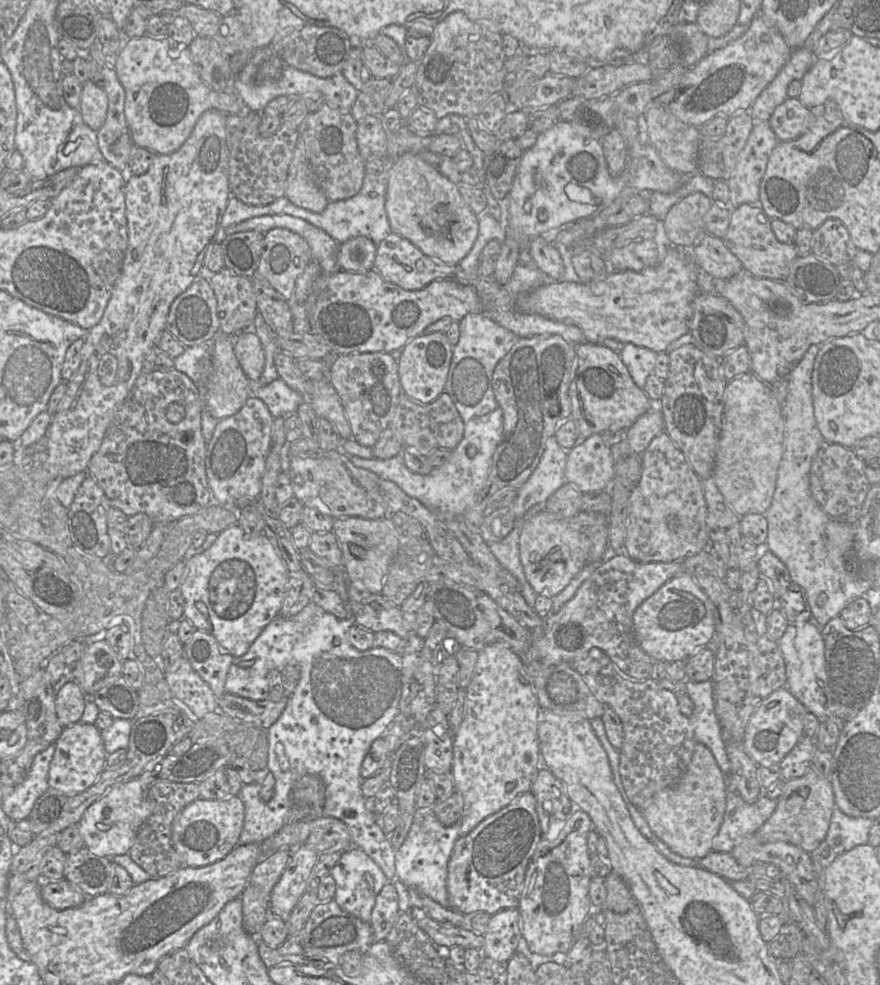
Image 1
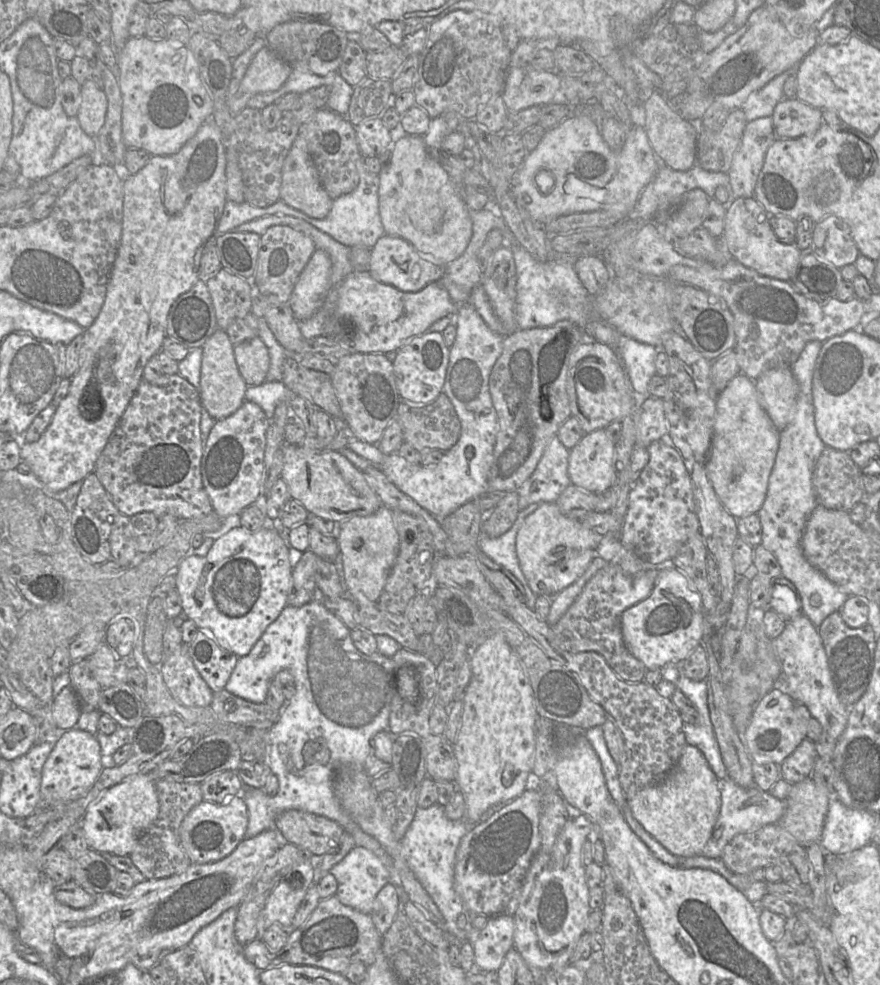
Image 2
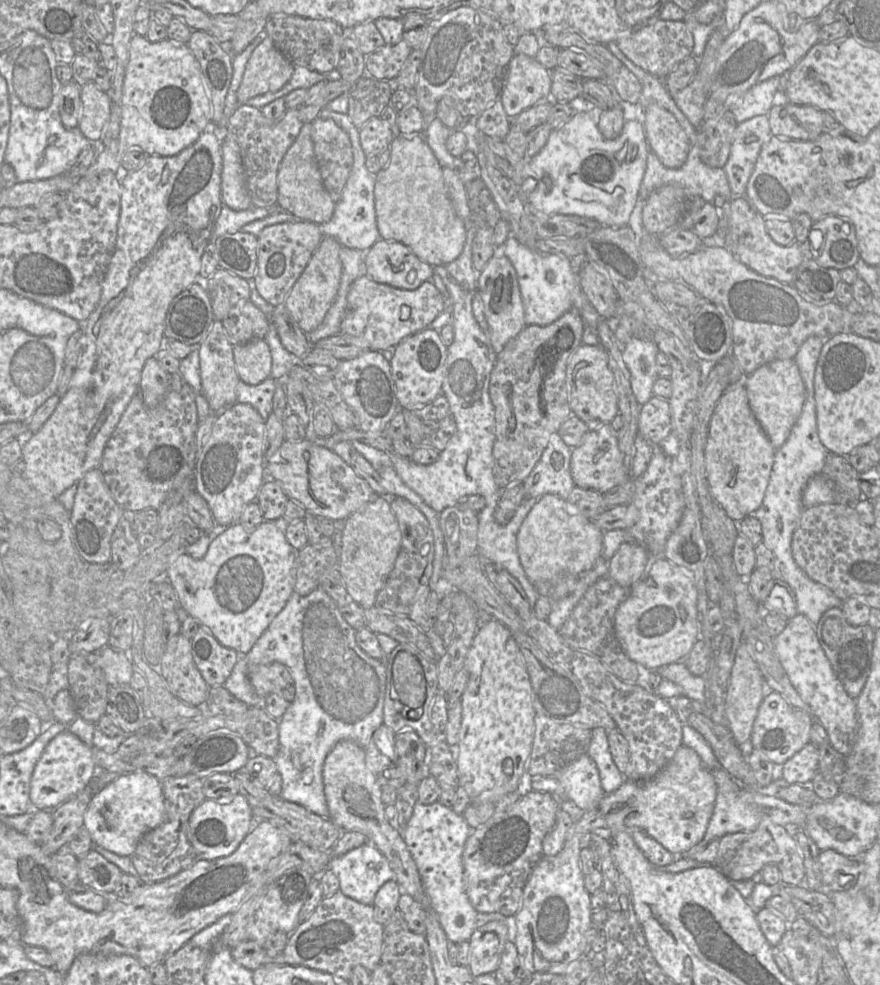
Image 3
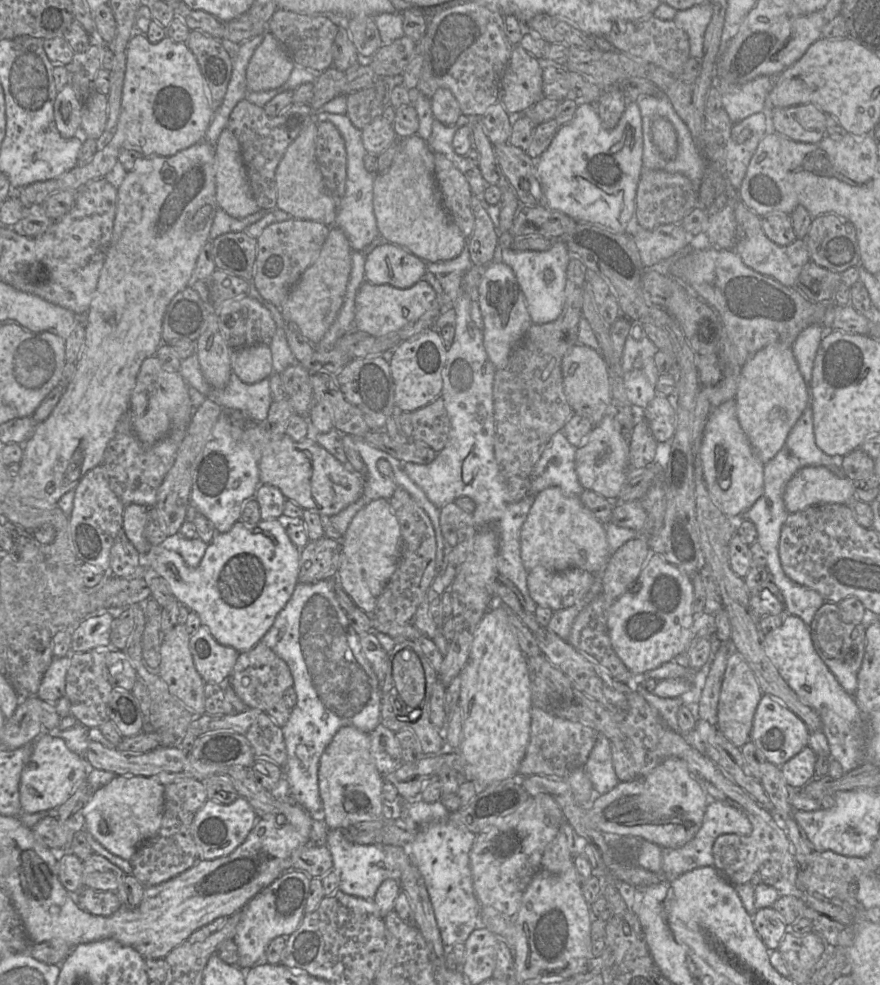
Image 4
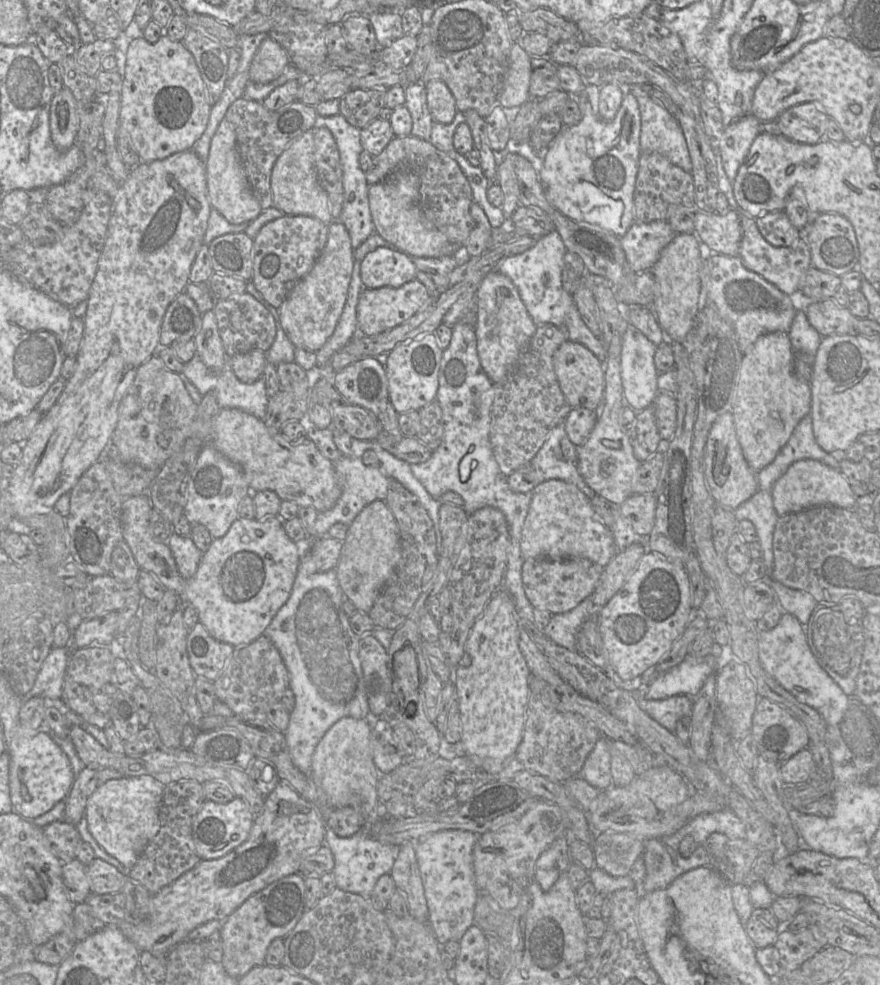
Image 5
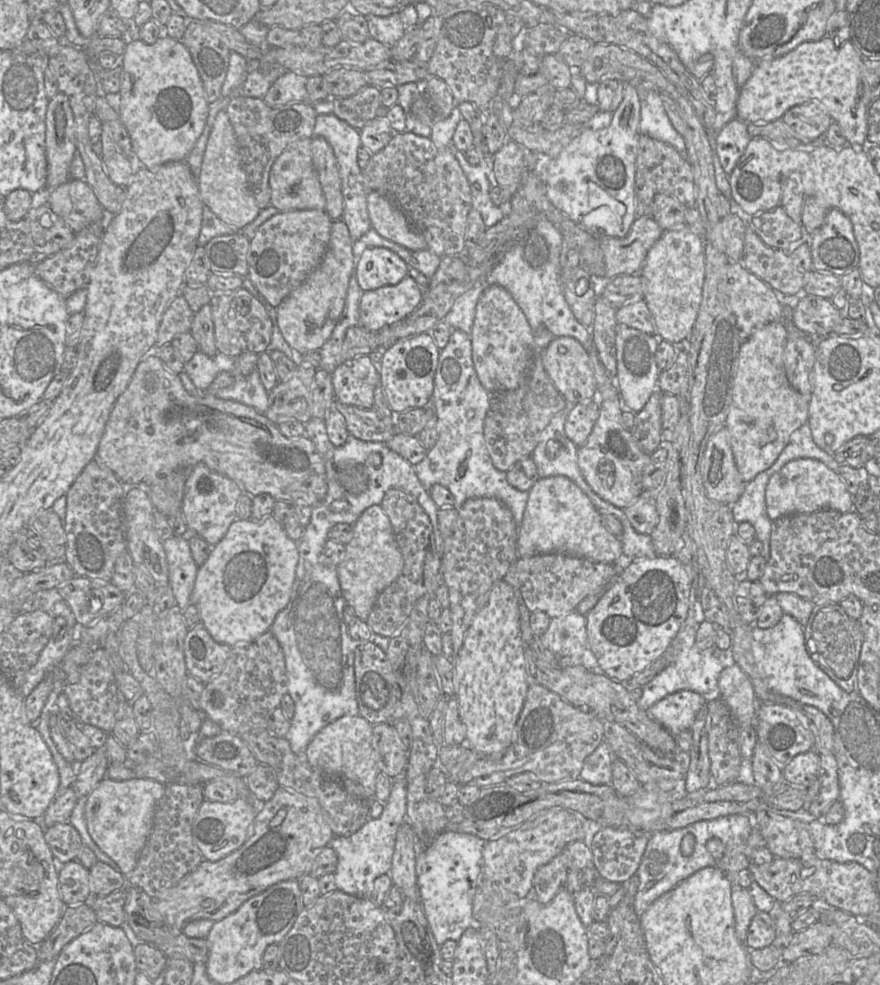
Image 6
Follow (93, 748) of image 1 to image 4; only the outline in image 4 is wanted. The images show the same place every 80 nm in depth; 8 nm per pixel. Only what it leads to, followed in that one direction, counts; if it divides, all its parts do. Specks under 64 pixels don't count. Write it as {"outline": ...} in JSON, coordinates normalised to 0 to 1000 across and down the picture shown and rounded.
{"outline":[[[50,742],[36,755],[36,764],[27,778],[22,808],[25,825],[64,823],[99,790],[101,778],[97,769],[78,761],[69,749]]]}

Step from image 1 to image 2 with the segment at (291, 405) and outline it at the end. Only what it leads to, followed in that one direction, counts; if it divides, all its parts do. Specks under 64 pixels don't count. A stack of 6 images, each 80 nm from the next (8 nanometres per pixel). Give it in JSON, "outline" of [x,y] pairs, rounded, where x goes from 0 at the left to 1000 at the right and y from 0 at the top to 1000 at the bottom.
{"outline":[[[301,387],[292,392],[282,392],[278,406],[294,411],[302,423],[308,426],[314,412],[320,407],[330,408],[331,398],[320,387]]]}

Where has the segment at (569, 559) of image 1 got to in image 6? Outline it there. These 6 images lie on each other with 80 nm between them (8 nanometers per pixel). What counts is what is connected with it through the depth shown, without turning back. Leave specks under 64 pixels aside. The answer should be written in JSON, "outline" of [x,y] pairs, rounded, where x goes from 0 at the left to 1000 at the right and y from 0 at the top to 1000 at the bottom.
{"outline":[[[625,483],[614,485],[601,498],[589,536],[588,560],[590,565],[642,561],[675,571],[697,572],[708,562],[708,556],[705,546],[690,537],[684,523],[653,489],[642,483]]]}

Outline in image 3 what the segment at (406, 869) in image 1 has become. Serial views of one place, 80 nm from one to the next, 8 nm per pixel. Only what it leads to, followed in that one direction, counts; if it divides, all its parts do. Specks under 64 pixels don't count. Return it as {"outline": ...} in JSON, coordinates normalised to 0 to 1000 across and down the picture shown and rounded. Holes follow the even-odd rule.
{"outline":[[[474,813],[465,835],[455,844],[490,914],[490,922],[509,954],[519,959],[533,955],[545,940],[545,928],[533,916],[528,905],[525,871],[528,855],[538,843],[525,827],[518,826],[499,813],[489,817]],[[520,931],[526,932],[525,939],[518,936]]]}

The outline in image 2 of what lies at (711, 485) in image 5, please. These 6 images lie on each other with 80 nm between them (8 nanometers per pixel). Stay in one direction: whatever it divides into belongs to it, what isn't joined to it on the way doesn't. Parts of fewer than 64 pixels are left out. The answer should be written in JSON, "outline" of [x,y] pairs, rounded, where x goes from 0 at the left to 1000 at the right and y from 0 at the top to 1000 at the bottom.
{"outline":[[[840,379],[816,400],[808,454],[801,470],[805,486],[836,527],[860,522],[867,514],[881,470],[886,438],[865,412],[857,386]]]}

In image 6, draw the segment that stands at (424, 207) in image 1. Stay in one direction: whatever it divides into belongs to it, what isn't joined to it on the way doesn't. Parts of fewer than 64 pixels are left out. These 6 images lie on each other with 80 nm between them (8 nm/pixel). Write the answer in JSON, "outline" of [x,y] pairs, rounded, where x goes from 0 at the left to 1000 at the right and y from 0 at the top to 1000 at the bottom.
{"outline":[[[419,194],[417,213],[422,229],[434,241],[467,254],[485,253],[480,238],[467,229],[461,218],[439,200],[427,194]]]}

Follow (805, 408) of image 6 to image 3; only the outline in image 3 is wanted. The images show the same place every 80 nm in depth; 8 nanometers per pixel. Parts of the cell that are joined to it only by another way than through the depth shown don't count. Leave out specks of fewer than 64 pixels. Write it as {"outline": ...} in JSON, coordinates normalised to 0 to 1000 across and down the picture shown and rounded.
{"outline":[[[902,364],[878,365],[845,383],[851,412],[880,456],[885,456],[895,445],[910,420],[916,395]]]}

